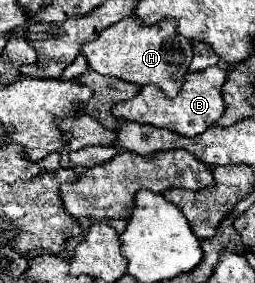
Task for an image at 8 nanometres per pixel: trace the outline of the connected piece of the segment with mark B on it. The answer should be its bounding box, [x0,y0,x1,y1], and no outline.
[113,65,227,137]

